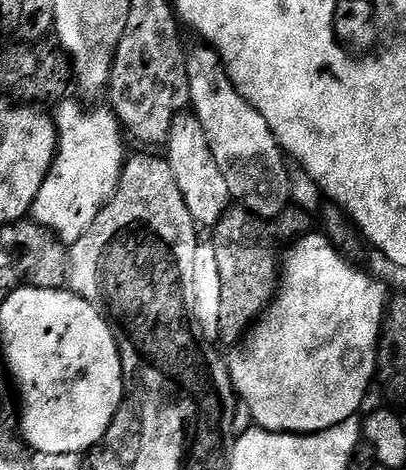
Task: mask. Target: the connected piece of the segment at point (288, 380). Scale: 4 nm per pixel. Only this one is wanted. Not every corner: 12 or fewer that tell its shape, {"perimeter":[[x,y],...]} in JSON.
{"perimeter":[[325,233],[285,251],[228,358],[261,429],[355,417],[386,286]]}

